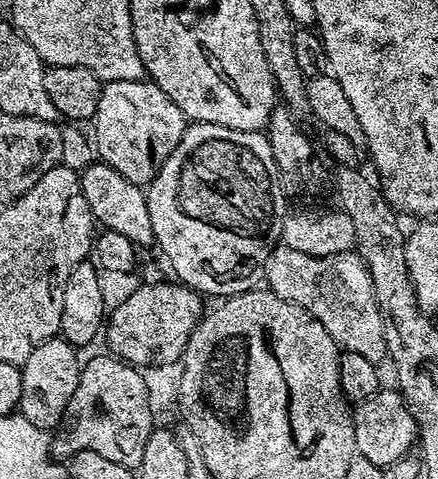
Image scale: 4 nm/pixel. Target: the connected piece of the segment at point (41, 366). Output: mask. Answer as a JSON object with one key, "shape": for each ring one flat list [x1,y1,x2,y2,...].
{"shape":[[53,338,42,342,26,358,21,367,22,394,18,407,19,415,26,418,26,422,34,422,34,426,45,430,52,430,64,419,64,411,74,398,74,390,78,390,78,378,82,367,81,357,76,357,77,349,63,338]]}

